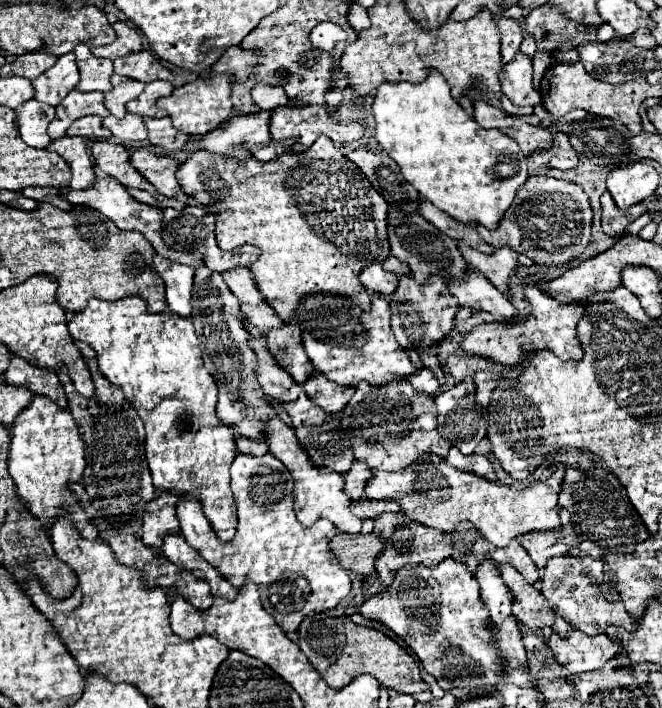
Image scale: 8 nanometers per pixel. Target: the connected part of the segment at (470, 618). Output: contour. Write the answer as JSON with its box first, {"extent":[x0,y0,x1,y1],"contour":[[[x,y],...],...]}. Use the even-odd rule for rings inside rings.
{"extent":[359,559,503,691],"contour":[[[447,559],[435,569],[423,565],[403,567],[395,573],[385,593],[373,595],[359,607],[359,613],[377,621],[403,639],[419,657],[425,671],[437,677],[445,691],[493,689],[503,675],[503,657],[495,647],[491,617],[479,597],[479,583],[463,563]]]}

